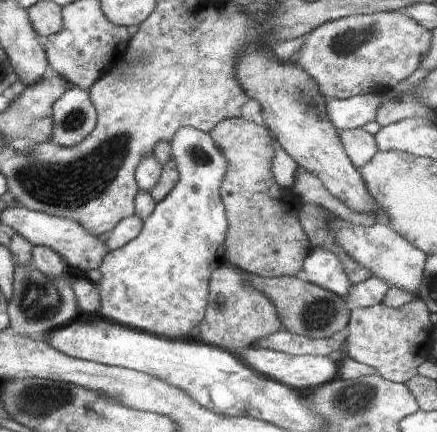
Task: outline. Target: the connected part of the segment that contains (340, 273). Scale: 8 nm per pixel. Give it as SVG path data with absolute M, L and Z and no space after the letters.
M315 248L305 258L298 277L305 282L317 284L337 296L347 296L355 286L349 282L343 264L339 262L340 256L334 250Z

